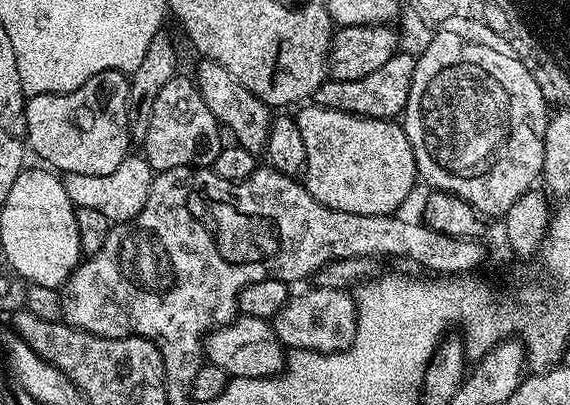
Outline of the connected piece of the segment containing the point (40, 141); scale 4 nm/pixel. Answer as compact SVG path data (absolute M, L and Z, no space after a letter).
M123 72L96 73L80 89L63 95L32 95L26 99L28 147L47 159L55 172L107 175L131 154L130 122L126 116L130 80Z

